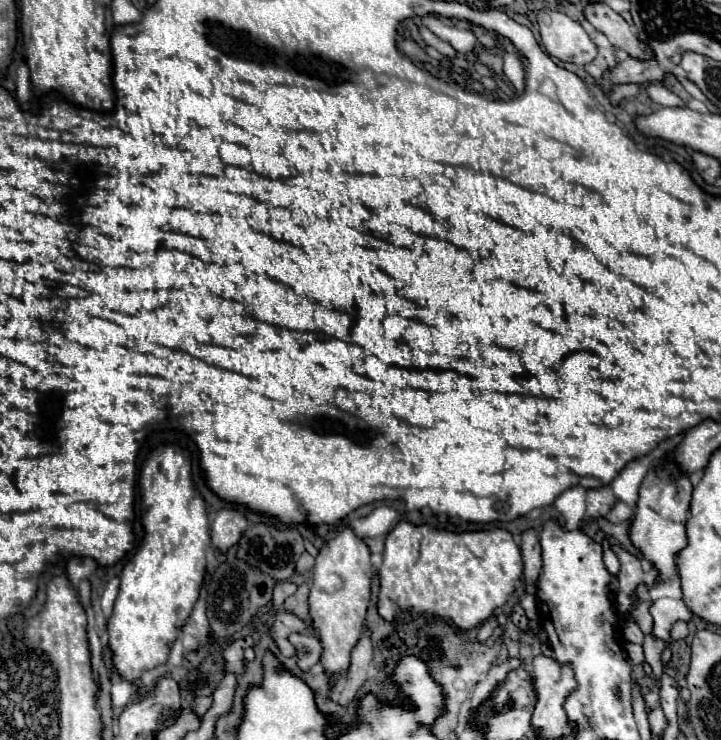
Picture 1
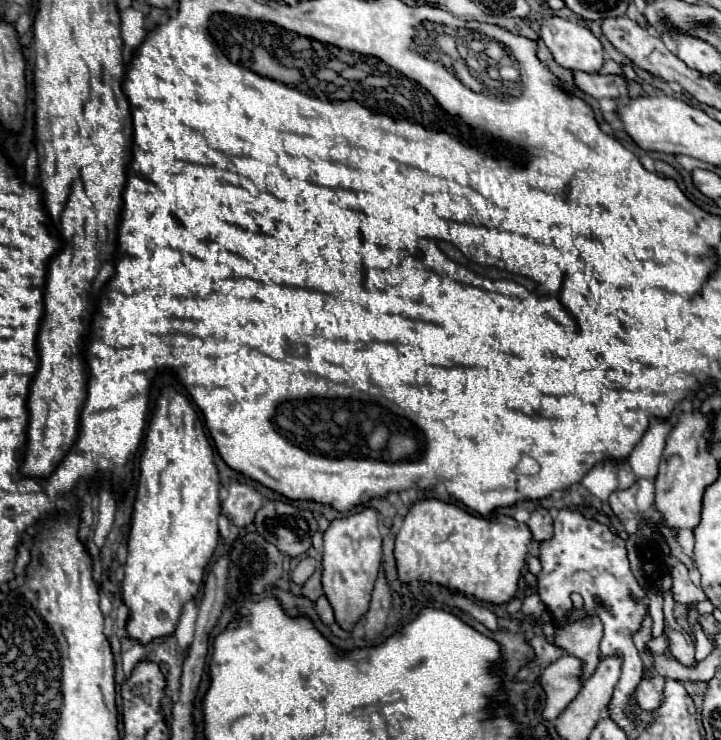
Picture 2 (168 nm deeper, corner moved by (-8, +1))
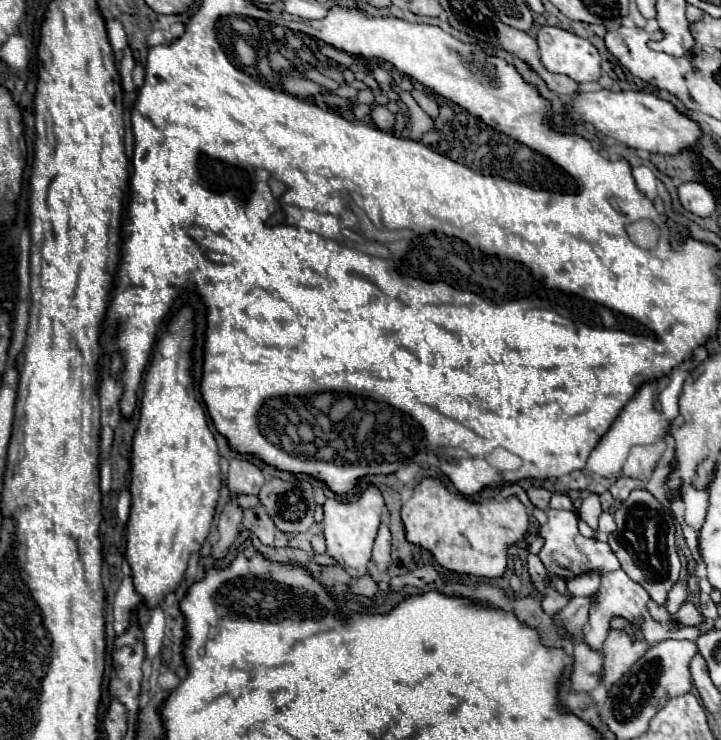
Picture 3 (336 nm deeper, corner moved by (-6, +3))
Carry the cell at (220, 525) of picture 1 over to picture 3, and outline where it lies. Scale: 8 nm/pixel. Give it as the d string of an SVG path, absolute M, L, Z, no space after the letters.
M231 460L229 462L229 492L231 496L241 494L253 494L257 496L261 486L265 484L265 478L257 466L253 466L247 460Z

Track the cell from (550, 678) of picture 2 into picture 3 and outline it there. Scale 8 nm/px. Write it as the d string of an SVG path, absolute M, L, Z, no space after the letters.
M579 642L575 646L575 662L571 670L571 692L589 692L601 684L601 652L593 652L589 646Z

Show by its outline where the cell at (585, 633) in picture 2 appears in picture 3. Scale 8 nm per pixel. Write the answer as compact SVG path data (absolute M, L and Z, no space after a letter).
M623 570L609 572L609 576L603 576L603 578L601 578L597 602L591 604L591 610L589 610L589 628L587 628L587 632L583 634L583 642L585 642L591 650L601 650L601 646L603 646L603 642L605 642L605 636L607 636L607 632L609 632L609 620L611 620L613 616L633 618L635 622L639 622L639 628L641 628L641 632L643 632L643 638L645 638L649 644L657 644L657 642L667 639L695 641L701 634L699 627L683 627L681 630L677 630L677 632L667 632L657 620L653 620L653 616L649 614L647 602L649 602L647 592L645 592L637 582L633 582Z

